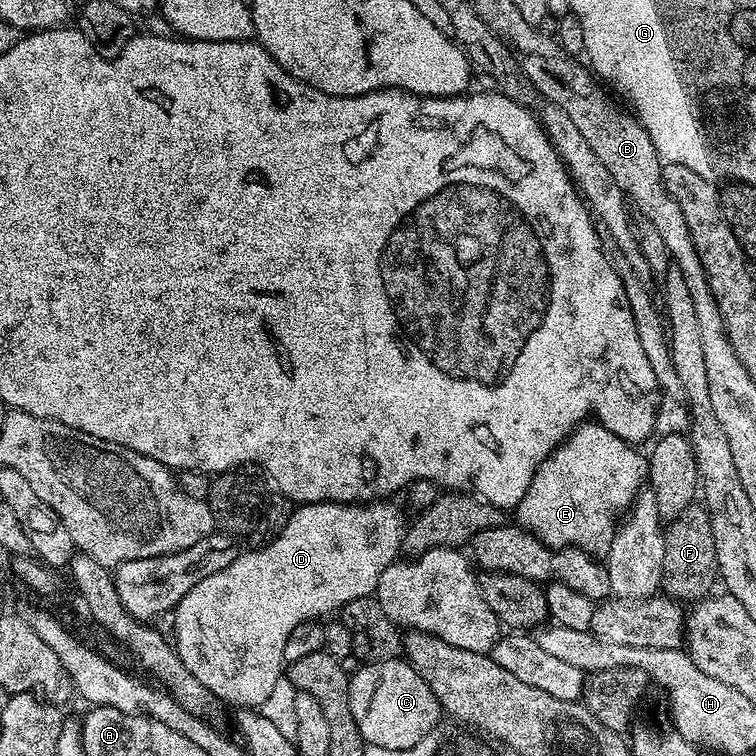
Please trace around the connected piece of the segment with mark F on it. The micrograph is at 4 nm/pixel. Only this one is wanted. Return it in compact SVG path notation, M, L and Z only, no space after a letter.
M700 504L687 507L678 518L667 523L663 533L665 542L661 591L676 602L698 602L705 599L713 591L712 586L714 582L717 583L719 575L716 543L707 509Z

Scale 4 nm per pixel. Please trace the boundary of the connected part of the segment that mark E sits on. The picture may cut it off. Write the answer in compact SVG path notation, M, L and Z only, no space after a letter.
M584 422L579 428L575 428L570 435L560 443L559 448L555 452L552 452L547 456L543 462L538 466L538 470L534 474L534 478L530 482L530 486L526 490L526 494L523 498L516 503L514 509L515 523L521 528L528 529L529 532L540 537L545 544L550 548L581 548L584 552L591 552L593 554L607 549L612 540L612 536L615 534L618 521L621 519L622 514L627 513L635 502L637 496L645 487L648 478L648 461L645 453L639 447L628 444L622 438L618 438L618 434L614 434L610 430L606 430L598 422Z

